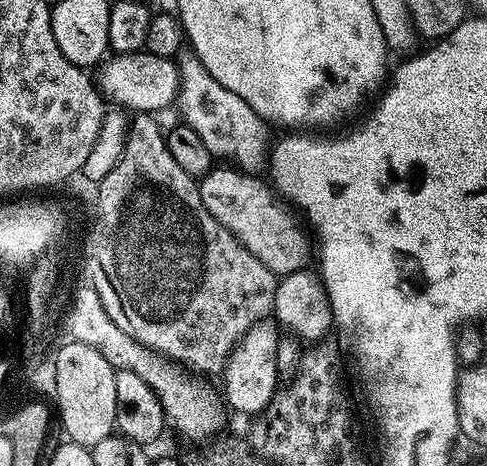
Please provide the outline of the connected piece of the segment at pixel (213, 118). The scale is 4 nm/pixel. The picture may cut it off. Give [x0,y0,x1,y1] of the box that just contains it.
[176,55,269,172]

